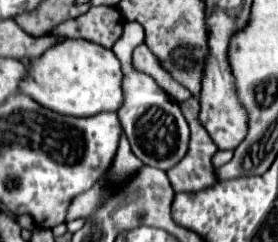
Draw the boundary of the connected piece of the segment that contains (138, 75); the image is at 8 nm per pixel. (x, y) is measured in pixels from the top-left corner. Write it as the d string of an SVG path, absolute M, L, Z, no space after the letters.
M126 22L122 38L112 46L112 52L122 62L124 70L124 106L118 110L122 130L132 146L132 152L146 164L160 170L170 170L188 152L190 128L174 98L170 98L150 76L134 70L130 64L132 50L145 40L144 29L136 22Z

